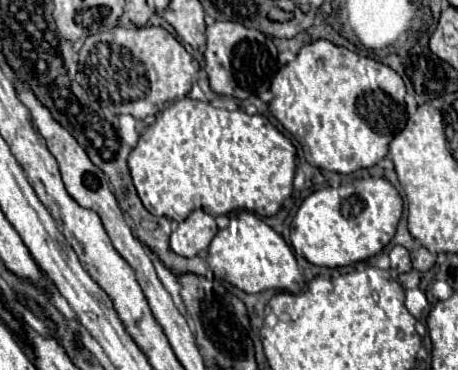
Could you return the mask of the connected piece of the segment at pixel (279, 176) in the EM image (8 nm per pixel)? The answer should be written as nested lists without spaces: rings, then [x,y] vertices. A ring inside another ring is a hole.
[[[183,98],[169,104],[157,114],[157,120],[145,128],[129,154],[129,168],[139,198],[153,216],[167,216],[169,210],[173,210],[175,216],[187,218],[197,208],[203,208],[211,216],[229,214],[233,210],[275,216],[283,200],[293,192],[295,146],[261,114],[249,116],[243,110],[229,112],[209,102]]]

